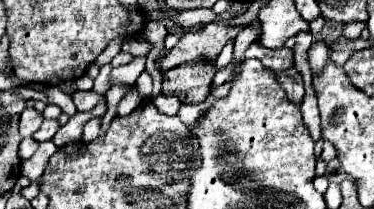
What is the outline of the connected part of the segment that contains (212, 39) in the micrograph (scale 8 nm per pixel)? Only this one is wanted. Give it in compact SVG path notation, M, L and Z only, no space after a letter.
M208 23L198 33L186 33L176 47L162 59L162 69L168 71L182 63L190 63L194 59L216 59L222 47L236 39L236 35L246 25L226 25L226 23Z

